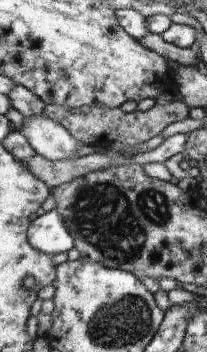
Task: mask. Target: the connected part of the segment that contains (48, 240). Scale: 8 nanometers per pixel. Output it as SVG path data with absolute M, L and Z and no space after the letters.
M56 208L34 220L28 229L28 238L34 248L49 255L70 252L76 246L64 217Z

